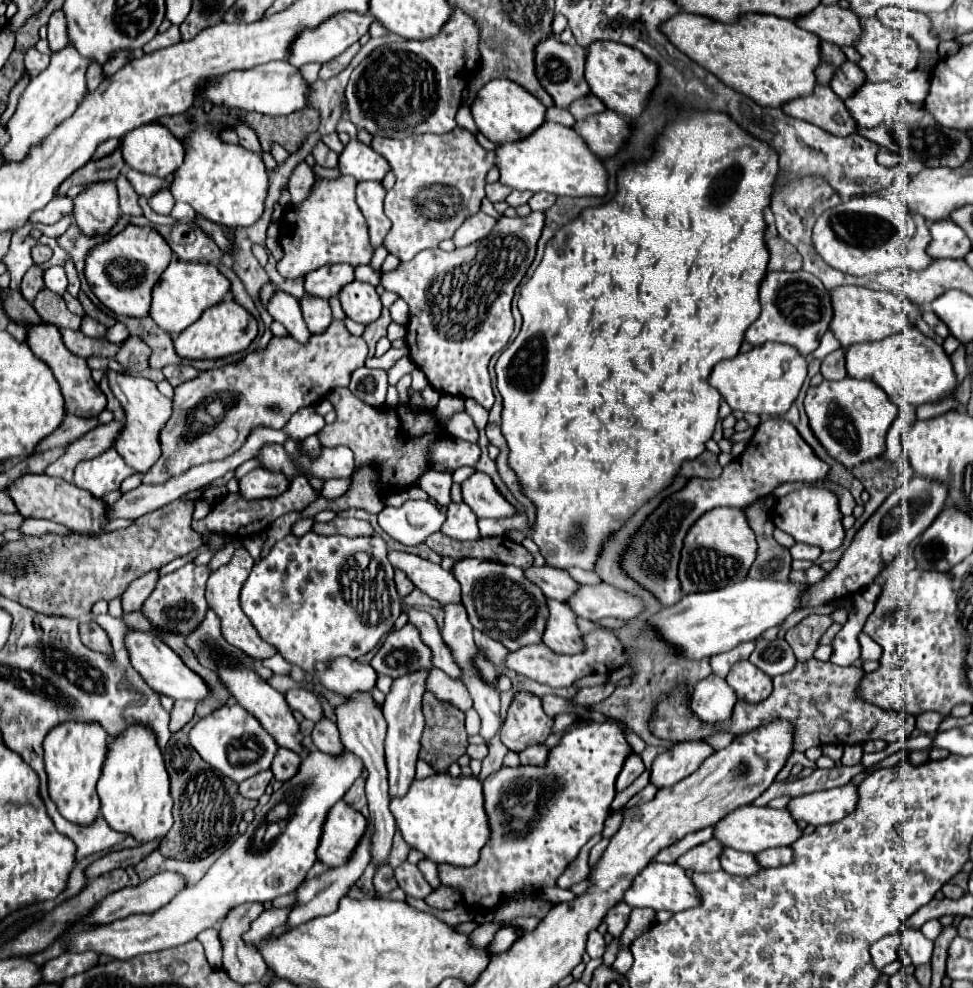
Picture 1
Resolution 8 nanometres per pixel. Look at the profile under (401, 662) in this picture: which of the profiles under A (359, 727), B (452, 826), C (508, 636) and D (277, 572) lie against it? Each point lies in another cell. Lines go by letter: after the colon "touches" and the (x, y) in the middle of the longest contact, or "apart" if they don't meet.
A: apart
B: apart
C: apart
D: touches (384, 637)

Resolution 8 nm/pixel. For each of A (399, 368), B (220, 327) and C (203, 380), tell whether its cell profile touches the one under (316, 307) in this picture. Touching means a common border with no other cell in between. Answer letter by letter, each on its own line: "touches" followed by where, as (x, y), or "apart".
A: apart
B: apart
C: touches (324, 329)

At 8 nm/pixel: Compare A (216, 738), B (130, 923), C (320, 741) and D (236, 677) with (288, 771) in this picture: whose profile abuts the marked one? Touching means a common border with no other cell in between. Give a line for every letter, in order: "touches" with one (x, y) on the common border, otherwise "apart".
A: touches (273, 758)
B: touches (296, 773)
C: apart
D: touches (291, 750)

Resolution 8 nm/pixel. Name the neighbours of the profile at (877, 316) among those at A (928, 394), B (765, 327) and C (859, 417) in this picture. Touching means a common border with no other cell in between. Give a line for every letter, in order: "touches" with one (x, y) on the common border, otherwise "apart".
A: touches (880, 339)
B: touches (831, 309)
C: apart

